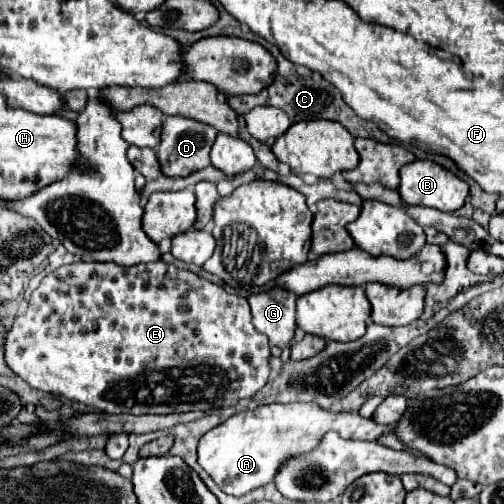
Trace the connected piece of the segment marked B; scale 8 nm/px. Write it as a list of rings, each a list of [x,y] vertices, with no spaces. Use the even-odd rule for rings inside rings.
[[[414,160],[406,166],[402,166],[398,192],[406,204],[428,206],[428,208],[436,208],[440,212],[456,212],[458,208],[464,206],[464,200],[468,196],[468,184],[464,180],[460,180],[456,174],[442,168],[440,164],[434,164],[430,160]]]

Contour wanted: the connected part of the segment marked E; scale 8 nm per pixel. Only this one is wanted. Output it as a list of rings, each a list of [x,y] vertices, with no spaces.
[[[160,260],[150,264],[136,264],[130,268],[112,262],[76,262],[70,266],[62,266],[42,280],[40,288],[34,290],[30,298],[26,314],[22,318],[16,318],[16,322],[6,332],[4,338],[6,366],[24,382],[28,382],[32,388],[48,394],[64,396],[72,402],[86,404],[106,414],[172,414],[172,412],[192,412],[192,410],[202,410],[202,412],[220,410],[222,406],[236,404],[242,398],[254,396],[254,392],[258,392],[266,384],[270,376],[268,358],[270,358],[268,340],[266,336],[258,334],[256,328],[252,326],[252,314],[246,298],[228,294],[224,288],[192,274],[190,270],[182,270],[172,264],[164,264]]]

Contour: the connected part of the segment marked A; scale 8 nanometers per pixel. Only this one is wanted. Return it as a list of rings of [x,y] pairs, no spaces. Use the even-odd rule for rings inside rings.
[[[268,404],[238,412],[206,432],[198,444],[198,462],[226,494],[242,496],[272,482],[286,458],[310,452],[328,430],[350,440],[376,440],[380,434],[392,432],[392,426],[380,426],[358,412],[328,412],[316,404]]]

